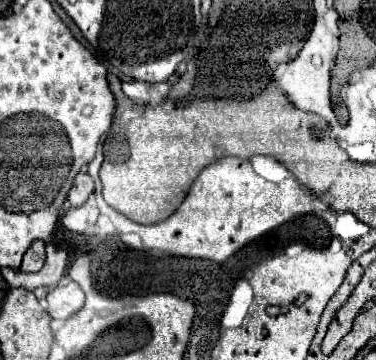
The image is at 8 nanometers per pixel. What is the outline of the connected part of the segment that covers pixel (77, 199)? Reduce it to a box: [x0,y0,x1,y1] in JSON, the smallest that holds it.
[69,172,93,208]

